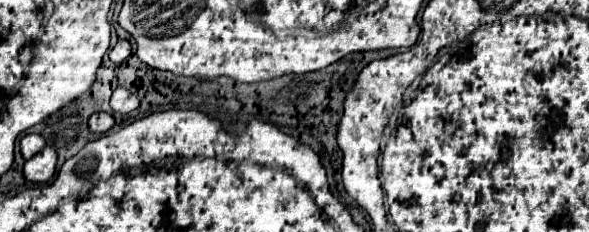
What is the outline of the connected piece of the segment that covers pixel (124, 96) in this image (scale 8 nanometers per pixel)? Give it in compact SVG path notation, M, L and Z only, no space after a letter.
M118 87L114 93L112 93L112 99L110 99L110 107L114 113L130 113L134 109L138 109L140 101L136 95L132 95L128 89L124 87Z

